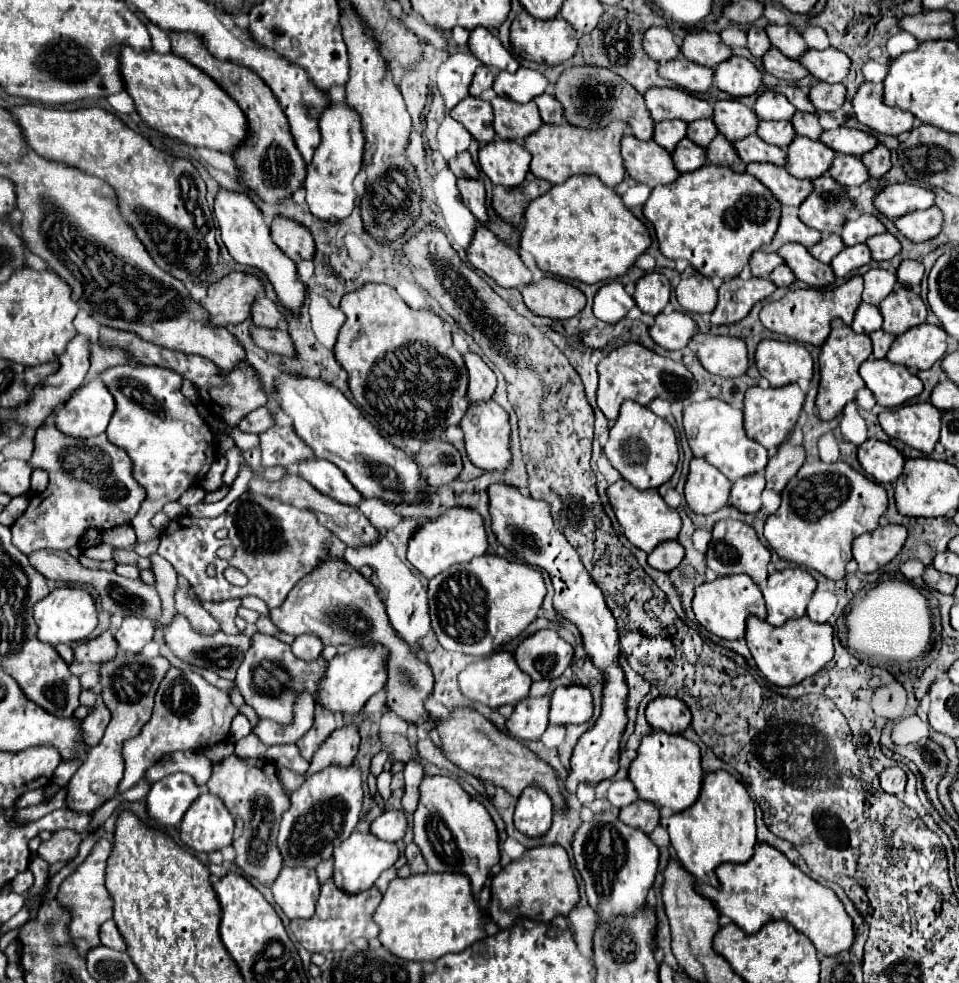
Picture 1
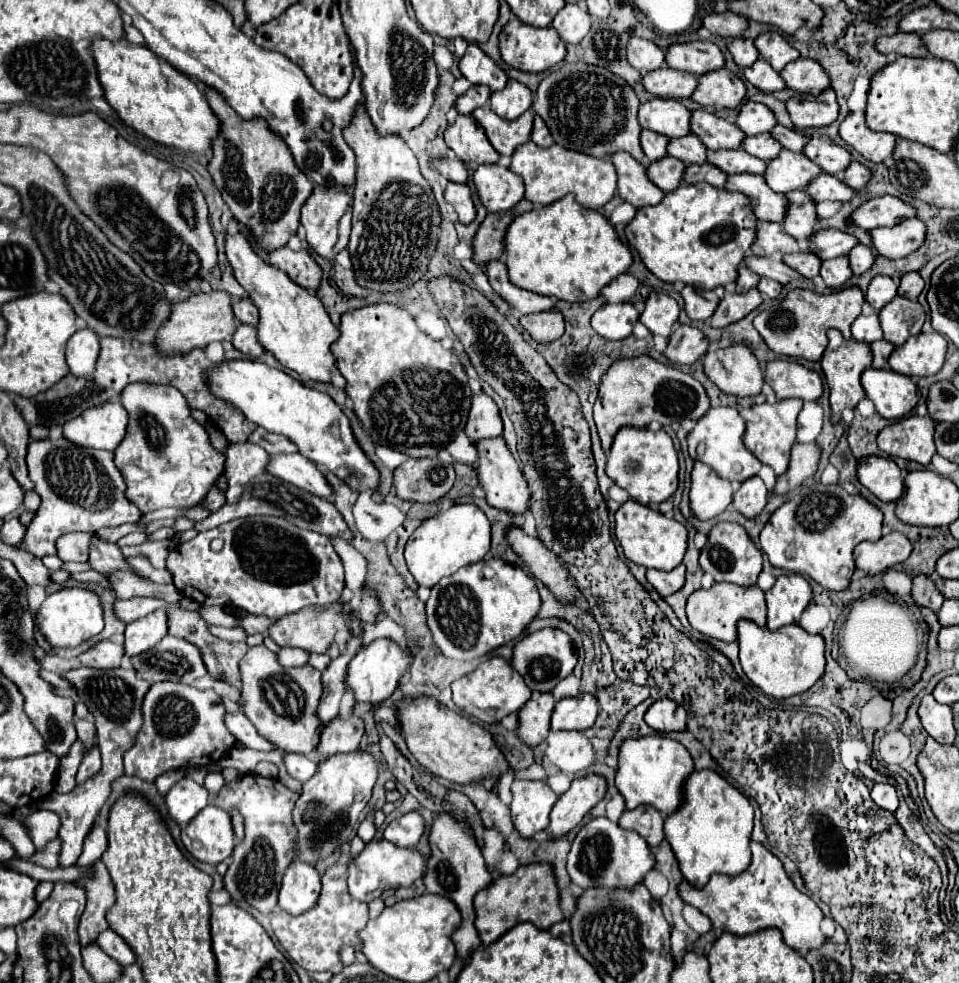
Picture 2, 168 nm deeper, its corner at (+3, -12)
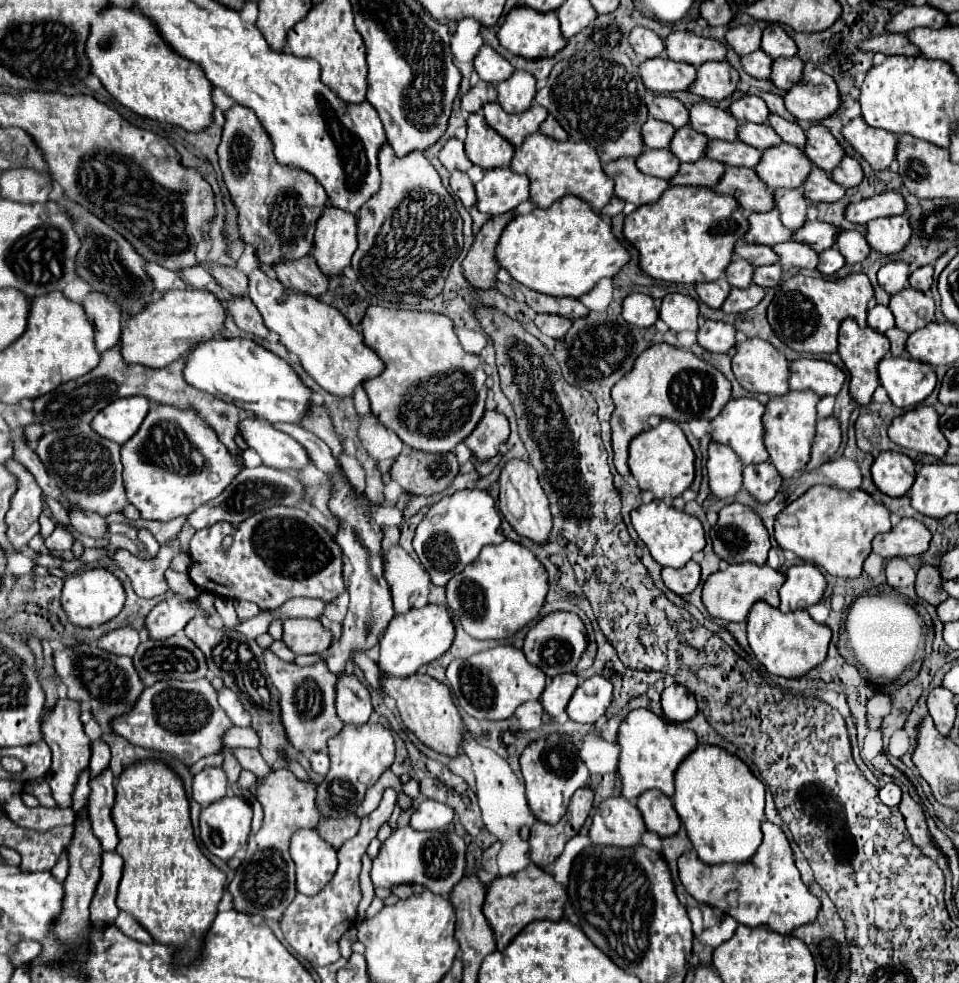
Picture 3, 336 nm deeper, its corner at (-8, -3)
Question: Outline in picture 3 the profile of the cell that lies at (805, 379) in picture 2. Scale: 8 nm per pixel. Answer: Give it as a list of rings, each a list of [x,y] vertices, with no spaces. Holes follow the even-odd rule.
[[[797,359],[791,363],[789,387],[793,391],[811,389],[819,397],[825,397],[825,395],[837,395],[843,383],[845,383],[845,373],[829,361]]]

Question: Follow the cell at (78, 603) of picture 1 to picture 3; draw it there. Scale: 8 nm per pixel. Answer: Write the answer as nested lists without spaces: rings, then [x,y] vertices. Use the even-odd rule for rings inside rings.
[[[101,567],[87,569],[83,573],[67,577],[67,581],[63,585],[61,603],[73,625],[79,625],[79,627],[101,625],[101,623],[111,621],[115,615],[119,615],[119,611],[123,609],[123,603],[125,603],[125,589],[111,571],[101,569]]]

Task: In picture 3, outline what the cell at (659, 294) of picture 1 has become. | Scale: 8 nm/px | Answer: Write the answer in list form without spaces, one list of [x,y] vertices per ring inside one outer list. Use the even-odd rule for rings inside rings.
[[[669,293],[661,301],[659,317],[671,327],[671,331],[697,331],[699,329],[699,305],[689,295]]]

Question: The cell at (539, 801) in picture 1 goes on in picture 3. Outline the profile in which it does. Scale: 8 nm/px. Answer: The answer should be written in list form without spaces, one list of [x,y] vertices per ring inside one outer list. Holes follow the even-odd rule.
[[[549,733],[529,743],[521,753],[521,771],[525,777],[527,803],[533,815],[551,825],[565,815],[571,795],[577,789],[587,787],[589,781],[589,769],[585,767],[585,763],[581,763],[577,755],[577,745],[569,737],[559,733]]]

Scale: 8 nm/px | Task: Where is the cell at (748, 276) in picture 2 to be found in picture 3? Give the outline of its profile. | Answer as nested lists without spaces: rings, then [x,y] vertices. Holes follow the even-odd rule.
[[[737,259],[733,263],[729,263],[727,271],[725,271],[725,279],[731,287],[739,287],[745,289],[751,285],[753,281],[753,265],[747,263],[745,259]]]

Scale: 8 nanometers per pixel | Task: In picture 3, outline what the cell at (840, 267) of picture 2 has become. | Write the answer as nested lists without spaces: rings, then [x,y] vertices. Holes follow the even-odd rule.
[[[831,247],[829,251],[823,251],[823,253],[819,255],[819,265],[817,265],[817,269],[819,269],[823,275],[833,275],[833,273],[837,273],[843,265],[845,265],[843,255],[841,255],[835,247]]]

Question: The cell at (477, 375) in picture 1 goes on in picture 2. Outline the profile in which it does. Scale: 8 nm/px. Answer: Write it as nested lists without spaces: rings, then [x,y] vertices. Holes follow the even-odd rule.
[[[484,390],[472,396],[470,418],[464,432],[472,444],[482,438],[496,438],[502,434],[502,420],[498,414],[498,406]]]

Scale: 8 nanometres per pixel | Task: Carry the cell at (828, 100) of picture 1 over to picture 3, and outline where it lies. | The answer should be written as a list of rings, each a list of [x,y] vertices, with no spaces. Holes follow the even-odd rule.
[[[805,67],[803,77],[785,95],[785,109],[795,119],[819,121],[833,115],[841,105],[835,81],[817,67]]]

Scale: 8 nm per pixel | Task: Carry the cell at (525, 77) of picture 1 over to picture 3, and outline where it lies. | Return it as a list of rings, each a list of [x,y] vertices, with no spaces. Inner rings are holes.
[[[515,71],[509,79],[497,83],[499,105],[507,113],[523,113],[535,97],[535,77],[527,71]]]

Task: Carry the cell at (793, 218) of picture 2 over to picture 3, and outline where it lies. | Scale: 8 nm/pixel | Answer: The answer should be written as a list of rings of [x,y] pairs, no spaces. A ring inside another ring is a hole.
[[[775,189],[773,201],[775,201],[775,207],[779,209],[781,223],[785,227],[799,229],[801,223],[805,223],[807,201],[805,201],[801,189]]]

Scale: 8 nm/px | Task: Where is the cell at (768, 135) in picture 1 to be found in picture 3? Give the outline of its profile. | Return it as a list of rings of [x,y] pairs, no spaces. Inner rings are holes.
[[[739,123],[737,137],[743,143],[749,143],[751,147],[755,147],[759,151],[765,151],[765,149],[781,143],[779,135],[767,123],[763,123],[763,125],[757,125],[757,123]]]

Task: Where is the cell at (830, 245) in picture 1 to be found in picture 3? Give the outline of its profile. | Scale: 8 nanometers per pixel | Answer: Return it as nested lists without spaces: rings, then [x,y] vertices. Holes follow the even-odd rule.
[[[787,241],[787,243],[777,243],[771,249],[777,253],[779,263],[783,267],[799,267],[799,269],[815,269],[817,267],[817,253],[803,243]]]

